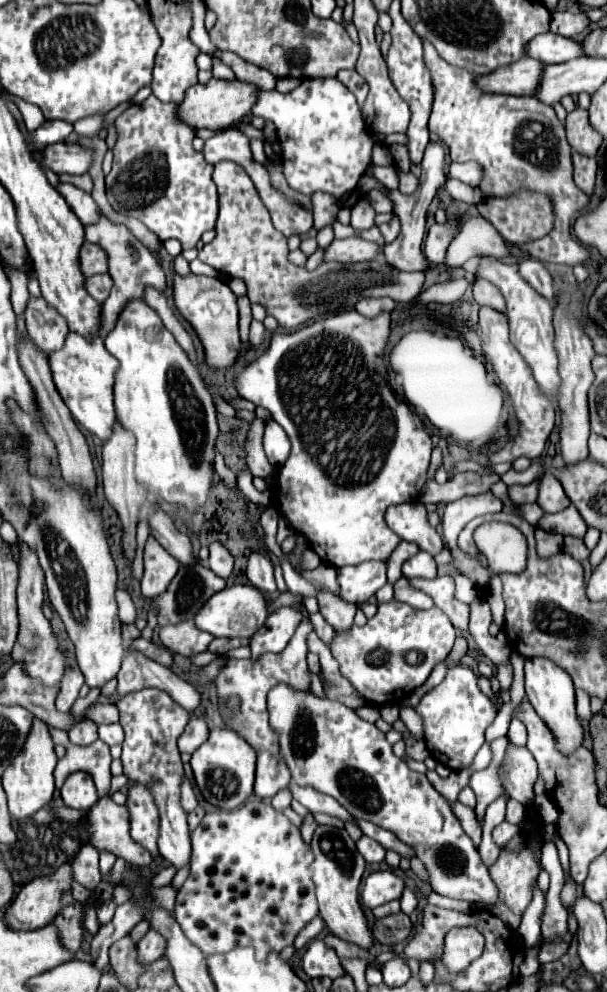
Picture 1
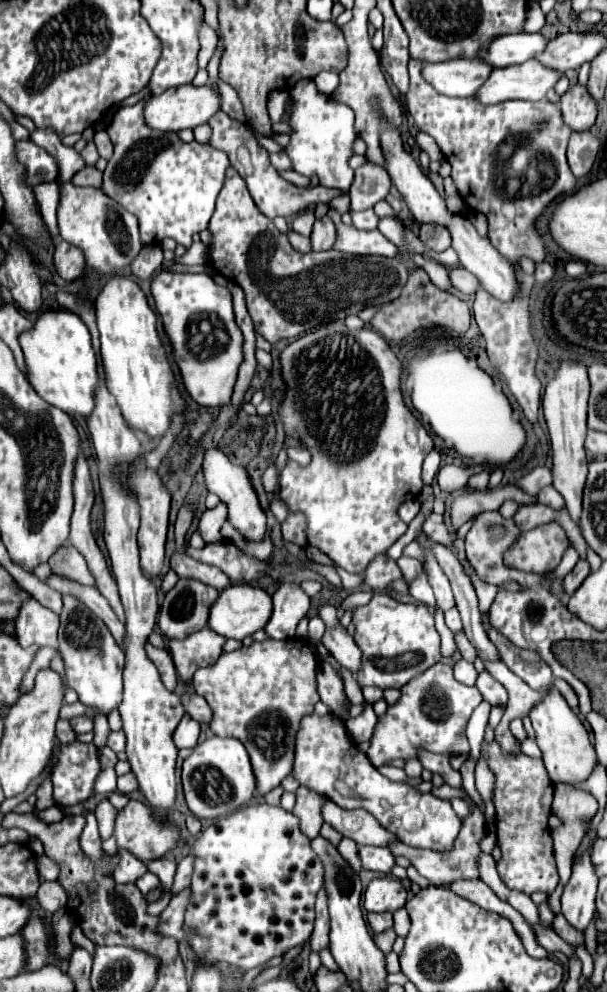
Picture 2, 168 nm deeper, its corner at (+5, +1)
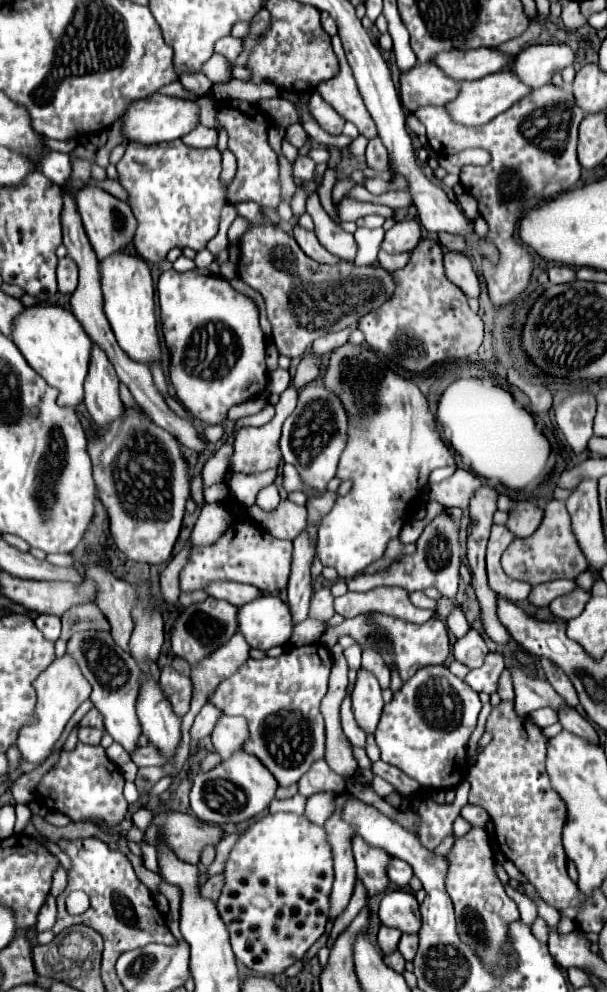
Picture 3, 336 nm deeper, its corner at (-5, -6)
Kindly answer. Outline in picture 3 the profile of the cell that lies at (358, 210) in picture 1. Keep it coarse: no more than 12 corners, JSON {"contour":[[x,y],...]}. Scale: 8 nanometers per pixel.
{"contour":[[380,136],[368,140],[366,162],[370,168],[388,168],[388,150]]}

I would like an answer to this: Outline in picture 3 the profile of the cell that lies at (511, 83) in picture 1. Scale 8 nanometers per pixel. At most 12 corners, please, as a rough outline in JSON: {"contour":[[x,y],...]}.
{"contour":[[434,64],[400,74],[400,102],[416,112],[442,106],[456,94]]}

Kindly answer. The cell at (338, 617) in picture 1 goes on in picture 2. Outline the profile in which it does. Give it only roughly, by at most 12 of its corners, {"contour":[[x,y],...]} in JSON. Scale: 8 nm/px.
{"contour":[[326,627],[322,643],[340,665],[358,671],[362,653],[346,627]]}

